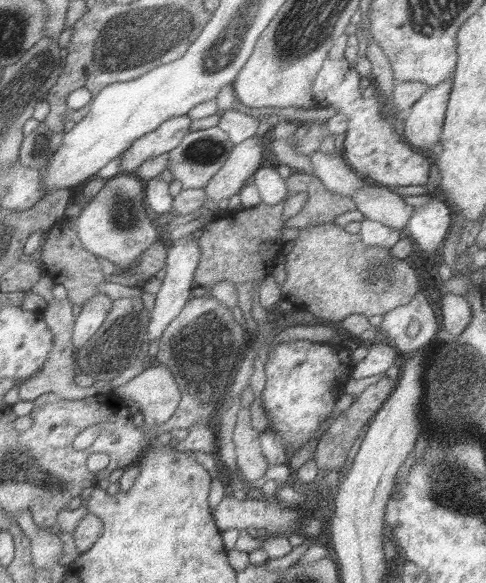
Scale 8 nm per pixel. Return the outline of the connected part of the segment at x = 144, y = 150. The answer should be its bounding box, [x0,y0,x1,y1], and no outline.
[122,117,190,173]

